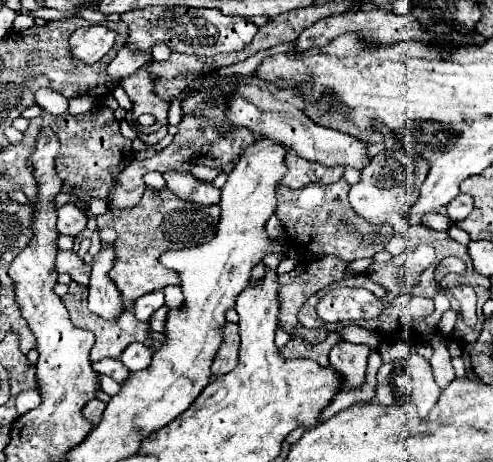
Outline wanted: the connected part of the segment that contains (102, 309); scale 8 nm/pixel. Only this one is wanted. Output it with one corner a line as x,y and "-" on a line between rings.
101,244
101,250
93,256
93,272
91,272
91,284
89,284
89,310
105,320
113,320
123,310
123,300
109,278
109,270
115,264
115,250
111,244

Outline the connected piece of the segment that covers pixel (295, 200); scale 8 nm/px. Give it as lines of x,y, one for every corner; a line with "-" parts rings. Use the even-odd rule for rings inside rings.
341,178
335,184
309,184
301,190
289,190
285,186
277,186
277,210
275,216
283,222
287,228
289,240
299,248
315,248
319,254
333,254
343,258
345,262
353,262
359,258
373,258
375,252
384,249
385,242
369,244
363,242
361,236
367,232
379,231
382,241
392,237
394,231
388,224
373,226
369,222
369,228
361,220
347,200
349,184
345,178
-
347,224
347,226
345,226

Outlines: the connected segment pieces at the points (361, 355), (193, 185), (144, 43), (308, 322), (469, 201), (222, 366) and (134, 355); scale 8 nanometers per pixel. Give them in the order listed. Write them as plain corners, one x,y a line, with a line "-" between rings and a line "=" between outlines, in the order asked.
339,342
331,348
331,368
341,372
343,376
343,388
357,388
365,382
365,370
367,370
367,356
369,346
365,344
351,344
351,342
=
165,172
163,178
167,182
167,188
181,200
197,204
217,204
221,198
219,188
209,182
197,180
191,172
=
147,6
143,10
131,10
121,14
121,20
129,26
129,48
151,52
157,42
167,42
173,52
215,56
221,52
237,52
253,40
257,26
247,18
225,16
219,10
185,8
185,6
=
313,294
299,310
299,322
305,326
305,328
325,328
327,324
317,316
315,312
315,306
319,302
319,294
=
459,194
457,198
453,198
449,204
447,204
447,216
453,220
453,222
459,222
463,220
465,216
469,216
469,212
473,210
473,198
469,194
=
227,324
225,332
223,332
223,344
215,356
213,362
213,374
215,376
223,376
227,372
231,372
237,366
237,356
239,356
239,348
237,348
237,324
=
131,344
121,354
121,362
131,372
137,372
137,370
147,368
151,364
151,358
153,358
153,348
147,348
145,344

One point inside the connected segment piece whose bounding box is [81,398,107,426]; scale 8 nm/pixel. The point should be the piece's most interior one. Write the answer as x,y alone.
93,411

